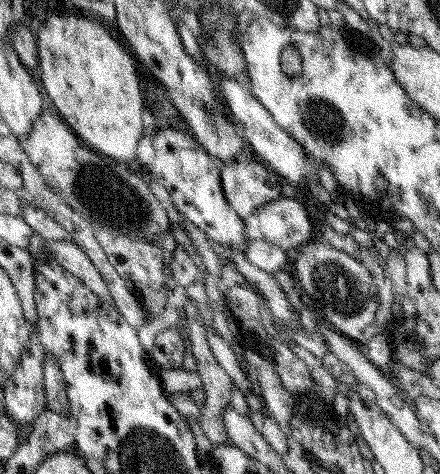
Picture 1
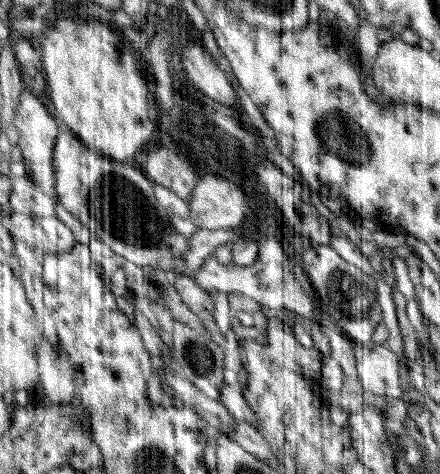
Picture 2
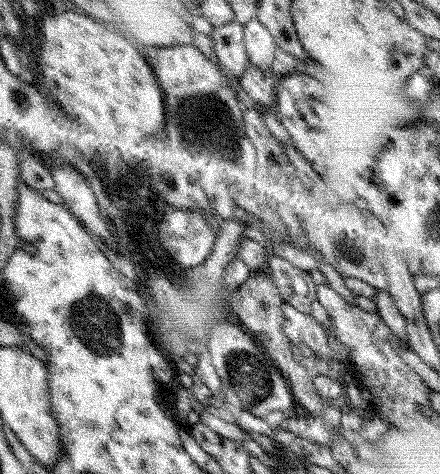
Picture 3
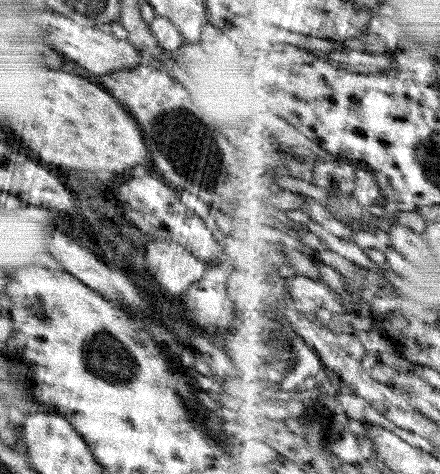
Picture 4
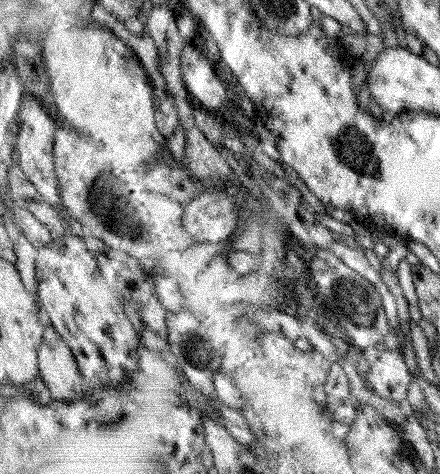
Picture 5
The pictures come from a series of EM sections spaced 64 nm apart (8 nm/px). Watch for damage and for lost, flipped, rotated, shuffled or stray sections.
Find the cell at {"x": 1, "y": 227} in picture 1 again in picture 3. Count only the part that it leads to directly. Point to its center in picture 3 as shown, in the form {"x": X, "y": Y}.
{"x": 259, "y": 43}

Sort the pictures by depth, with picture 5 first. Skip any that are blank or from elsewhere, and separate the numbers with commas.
5, 2, 3, 4, 1

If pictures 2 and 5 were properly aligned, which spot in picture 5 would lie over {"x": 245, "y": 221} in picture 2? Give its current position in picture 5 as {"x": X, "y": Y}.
{"x": 249, "y": 228}

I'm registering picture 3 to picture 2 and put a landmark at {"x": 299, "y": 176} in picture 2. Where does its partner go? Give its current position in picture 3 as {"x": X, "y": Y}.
{"x": 148, "y": 300}

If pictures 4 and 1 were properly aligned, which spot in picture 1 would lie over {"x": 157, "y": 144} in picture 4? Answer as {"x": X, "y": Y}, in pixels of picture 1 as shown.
{"x": 115, "y": 172}

